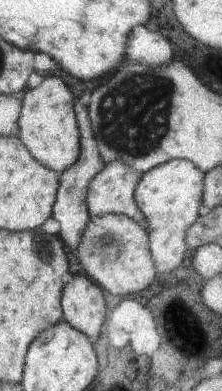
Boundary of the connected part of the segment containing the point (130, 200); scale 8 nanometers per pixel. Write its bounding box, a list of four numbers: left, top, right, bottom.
[86,161,149,232]

